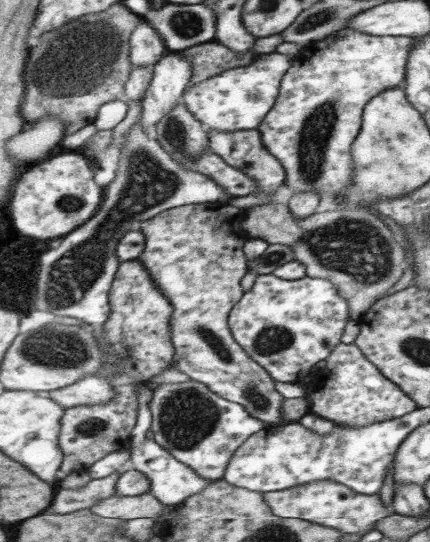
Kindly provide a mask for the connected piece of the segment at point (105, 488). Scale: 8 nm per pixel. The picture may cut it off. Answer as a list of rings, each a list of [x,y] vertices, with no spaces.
[[[119,469],[103,479],[92,479],[81,489],[61,489],[54,503],[46,509],[47,513],[70,514],[77,510],[90,509],[98,501],[115,496],[116,481],[121,471]]]

